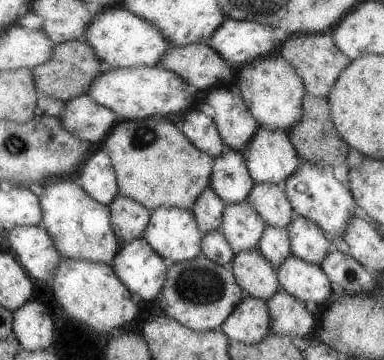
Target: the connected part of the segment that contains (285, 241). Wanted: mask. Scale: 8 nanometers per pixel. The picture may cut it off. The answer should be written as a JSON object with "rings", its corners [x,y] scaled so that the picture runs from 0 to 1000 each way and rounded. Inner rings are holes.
{"rings":[[[695,625],[669,692],[714,744],[721,744],[760,708],[750,639]]]}

